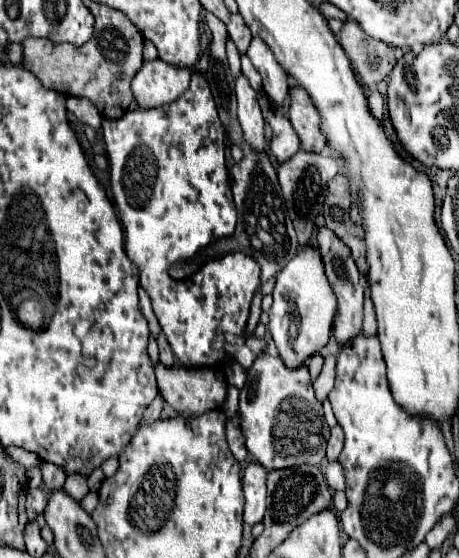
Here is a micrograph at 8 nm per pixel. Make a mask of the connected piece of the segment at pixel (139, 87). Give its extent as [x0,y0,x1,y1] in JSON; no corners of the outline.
[132,58,192,108]

